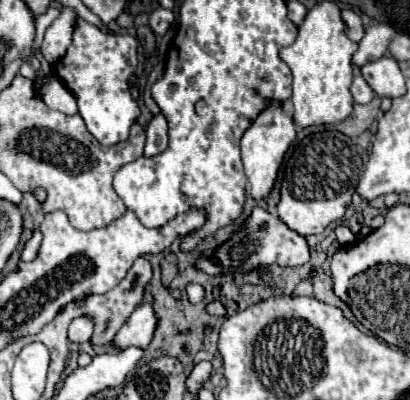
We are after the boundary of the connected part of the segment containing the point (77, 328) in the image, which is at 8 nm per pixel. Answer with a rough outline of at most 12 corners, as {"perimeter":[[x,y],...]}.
{"perimeter":[[88,316],[72,320],[70,342],[90,342],[94,322]]}

